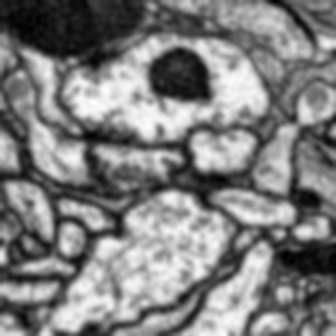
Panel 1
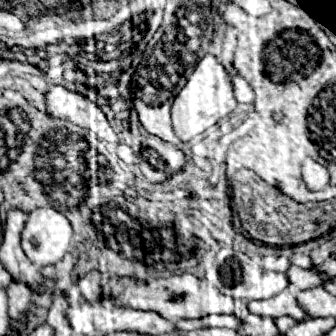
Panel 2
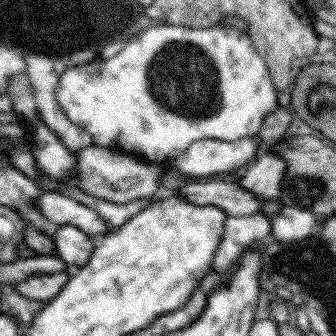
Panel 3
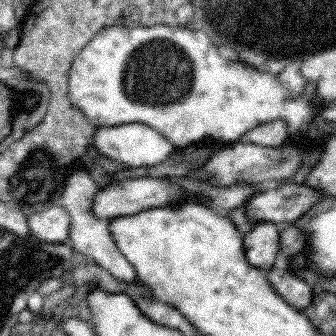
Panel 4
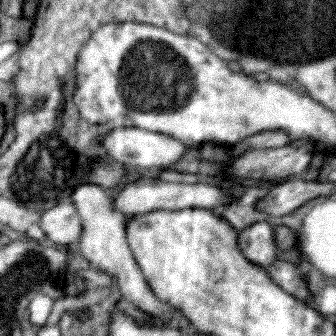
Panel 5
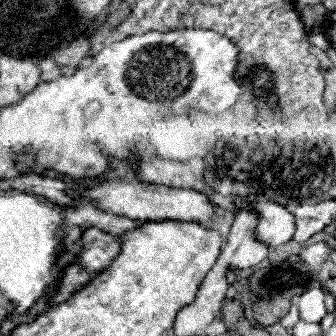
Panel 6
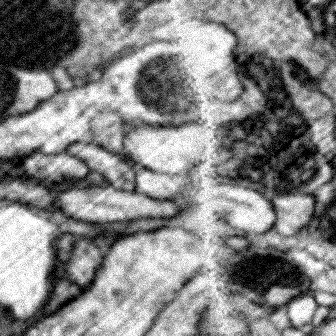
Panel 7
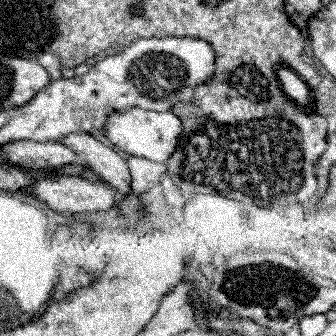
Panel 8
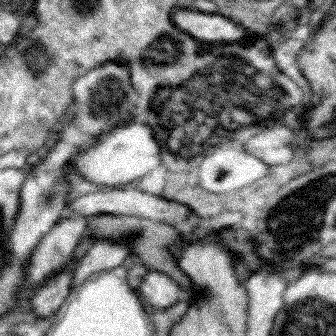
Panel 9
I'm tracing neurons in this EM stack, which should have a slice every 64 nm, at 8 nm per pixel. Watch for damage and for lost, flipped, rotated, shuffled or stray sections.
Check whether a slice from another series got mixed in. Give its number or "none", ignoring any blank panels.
2

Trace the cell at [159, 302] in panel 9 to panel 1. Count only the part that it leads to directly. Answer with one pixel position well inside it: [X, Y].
[71, 242]

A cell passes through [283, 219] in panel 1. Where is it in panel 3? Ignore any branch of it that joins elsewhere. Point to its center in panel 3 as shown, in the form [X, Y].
[224, 194]

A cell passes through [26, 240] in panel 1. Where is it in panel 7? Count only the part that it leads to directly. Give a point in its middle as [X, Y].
[67, 243]

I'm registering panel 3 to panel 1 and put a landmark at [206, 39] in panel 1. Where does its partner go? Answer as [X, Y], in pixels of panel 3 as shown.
[213, 32]

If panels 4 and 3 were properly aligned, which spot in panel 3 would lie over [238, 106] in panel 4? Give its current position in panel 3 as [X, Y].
[95, 107]

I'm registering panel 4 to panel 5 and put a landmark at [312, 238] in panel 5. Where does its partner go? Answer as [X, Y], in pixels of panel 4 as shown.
[311, 242]

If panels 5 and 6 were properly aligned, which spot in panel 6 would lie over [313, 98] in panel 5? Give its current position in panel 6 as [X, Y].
[16, 97]

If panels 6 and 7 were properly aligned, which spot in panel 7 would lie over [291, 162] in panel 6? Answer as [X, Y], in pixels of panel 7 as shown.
[279, 155]

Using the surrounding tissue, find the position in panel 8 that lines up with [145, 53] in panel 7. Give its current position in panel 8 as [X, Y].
[135, 43]

